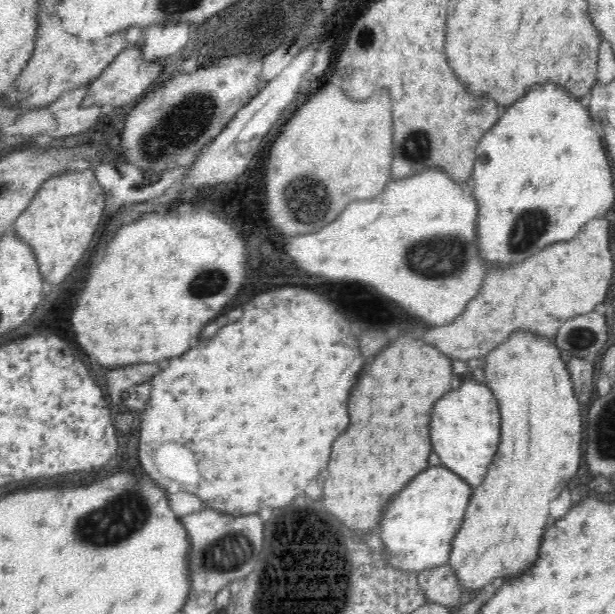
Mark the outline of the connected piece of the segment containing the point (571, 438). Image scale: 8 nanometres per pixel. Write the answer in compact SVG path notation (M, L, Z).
M519 328L483 358L483 370L484 383L492 390L500 407L501 438L484 481L473 491L447 560L460 584L464 585L464 591L476 592L494 579L516 577L534 563L550 503L564 491L582 459L581 402L574 393L567 364L560 358L560 348L552 338Z

